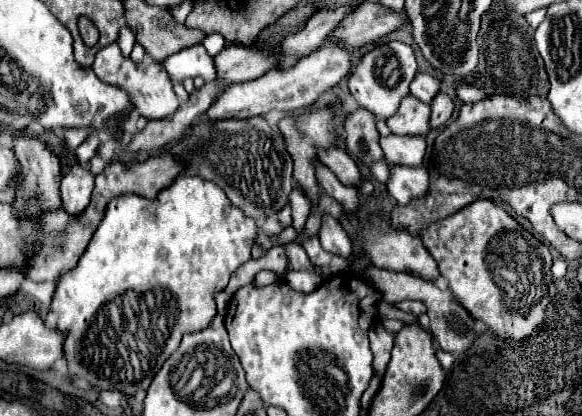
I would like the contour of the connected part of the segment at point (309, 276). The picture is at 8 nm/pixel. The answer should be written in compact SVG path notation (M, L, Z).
M307 270L289 271L285 276L285 280L292 289L306 294L322 284L322 279L319 275Z

